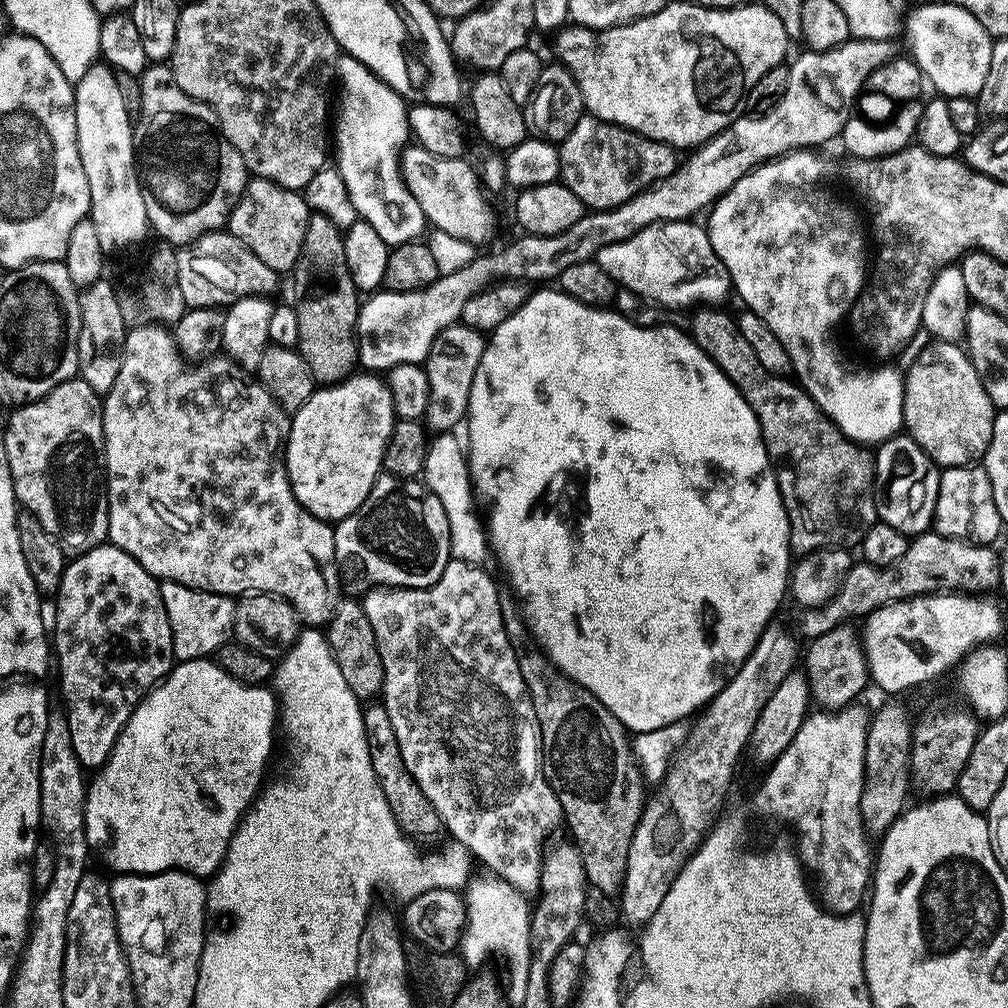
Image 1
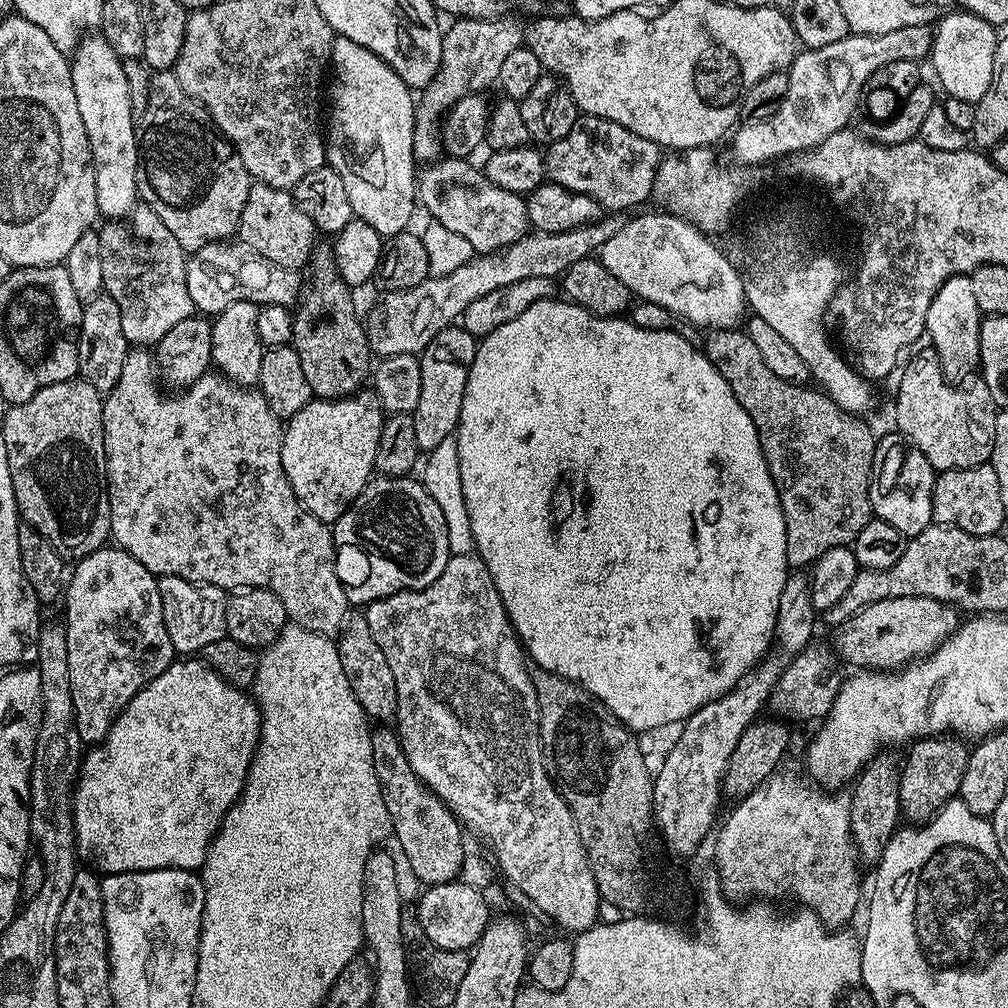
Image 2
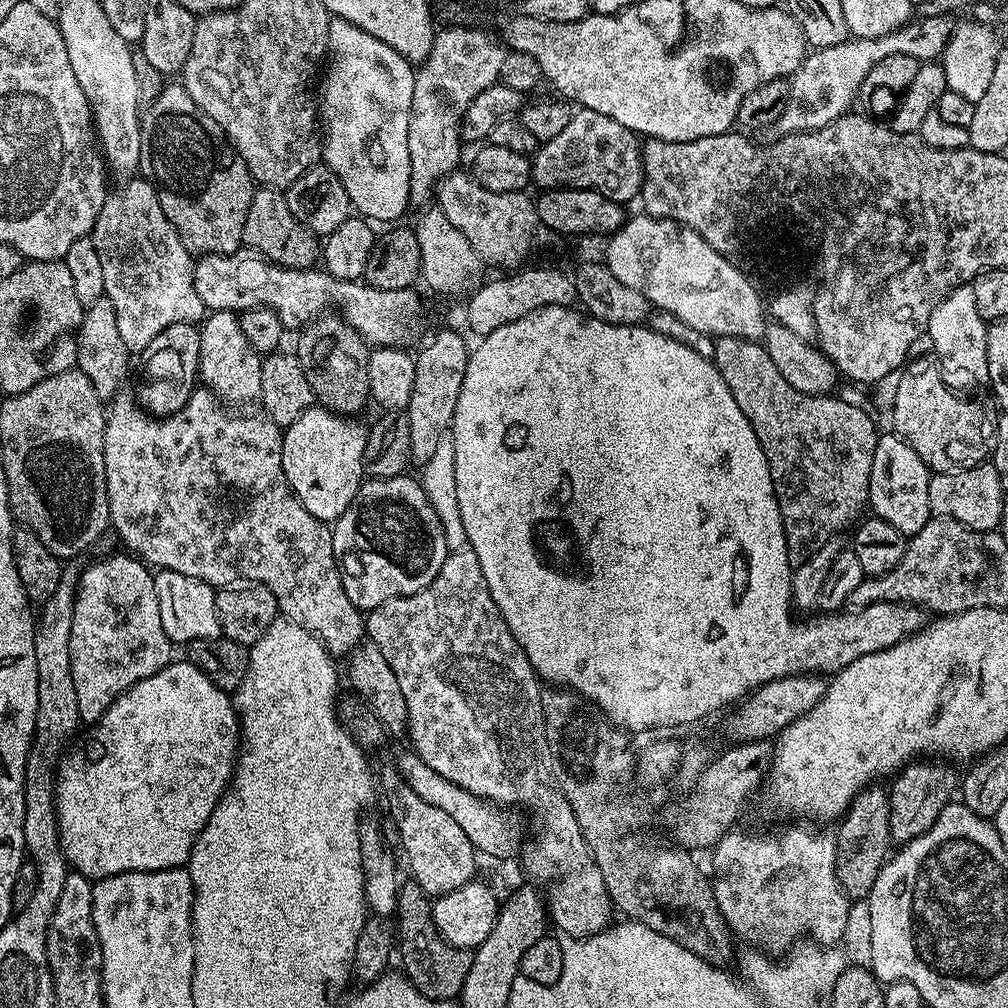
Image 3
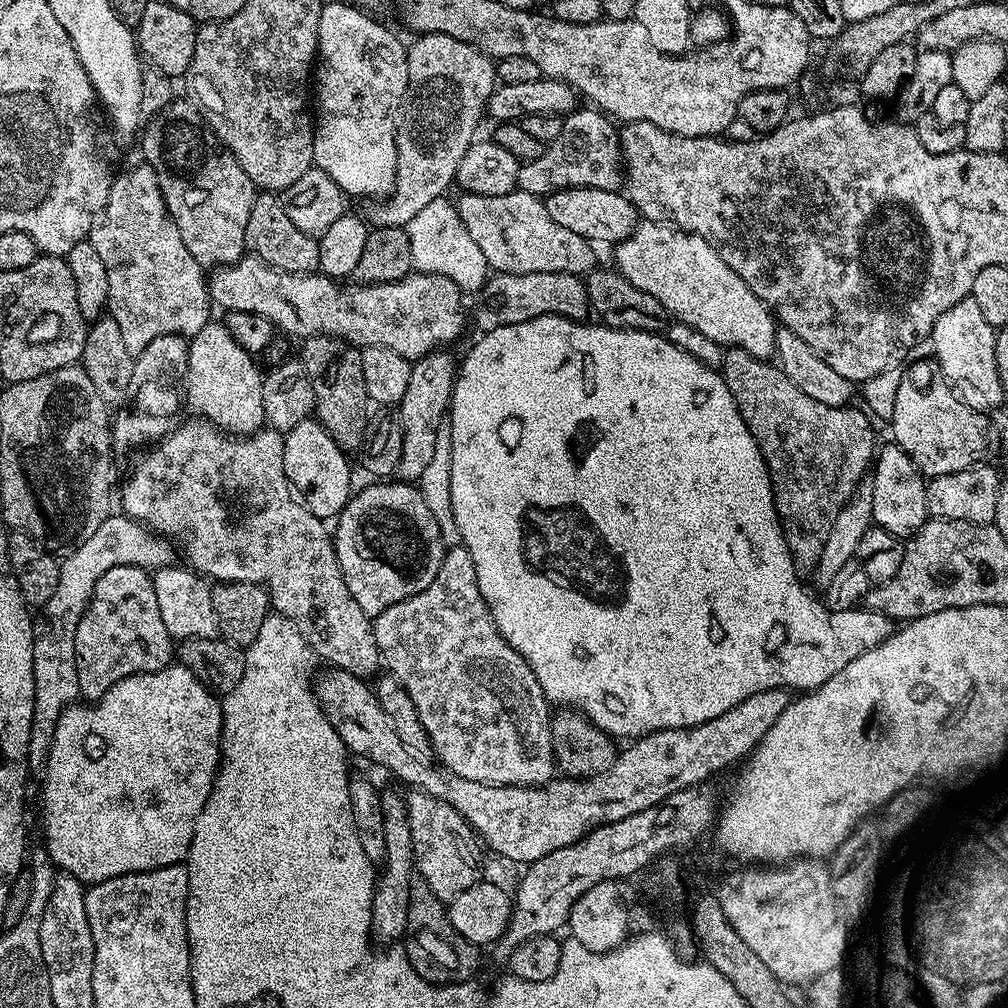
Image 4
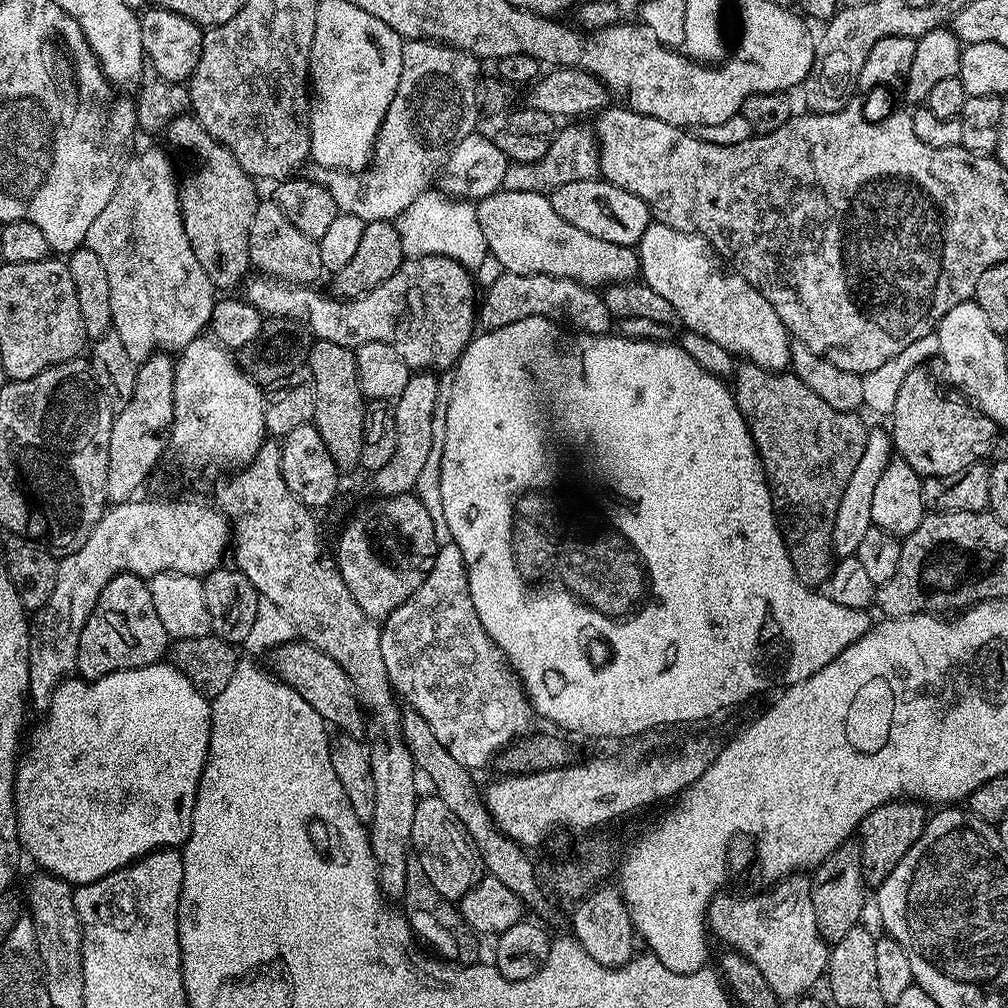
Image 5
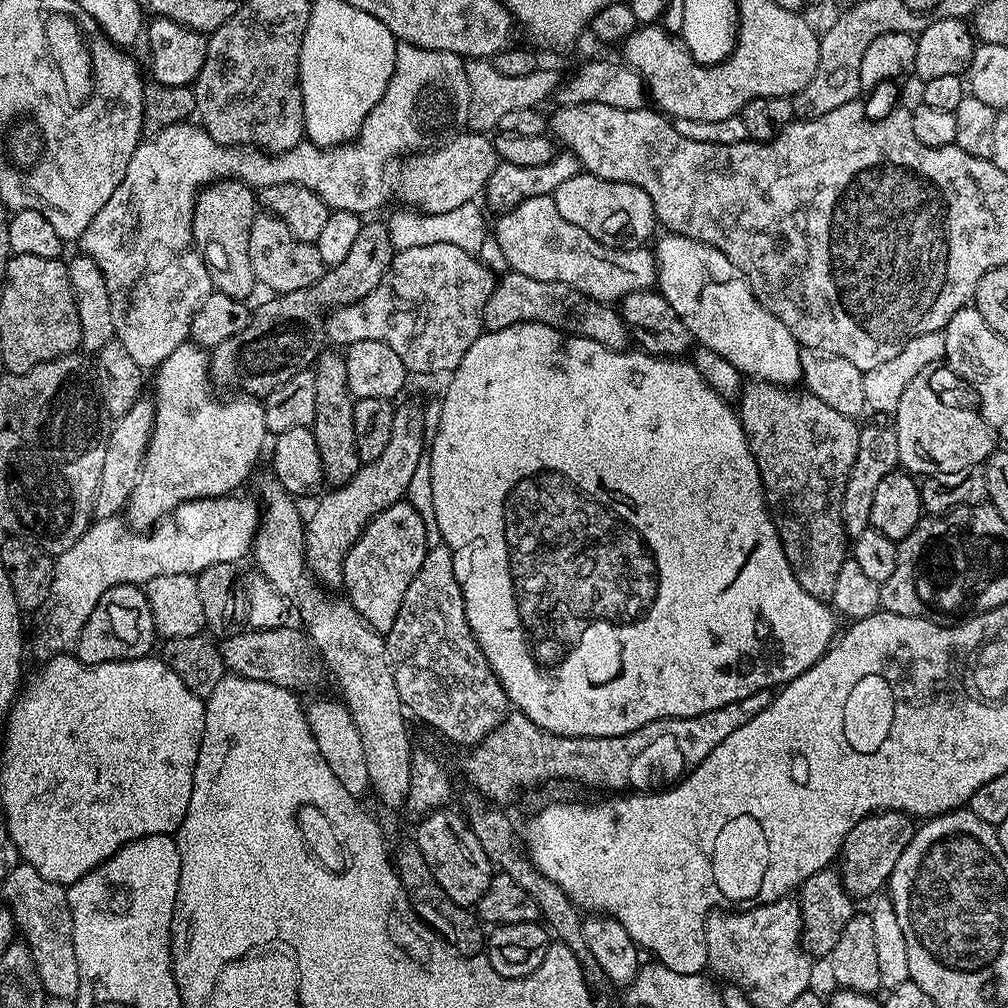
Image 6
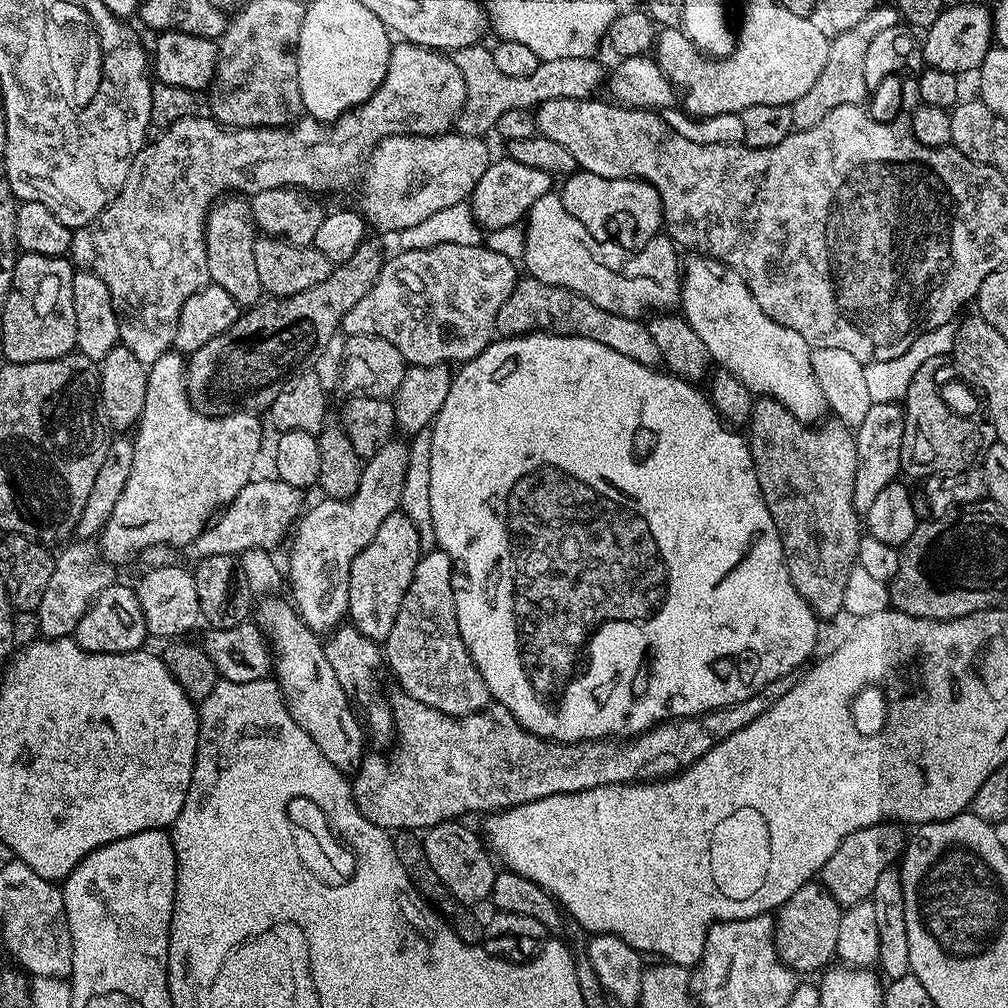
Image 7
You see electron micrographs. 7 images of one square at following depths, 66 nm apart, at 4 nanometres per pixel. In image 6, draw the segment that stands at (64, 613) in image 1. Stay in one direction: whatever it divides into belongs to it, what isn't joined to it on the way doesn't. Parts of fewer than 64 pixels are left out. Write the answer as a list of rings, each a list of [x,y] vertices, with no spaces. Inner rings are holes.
[[[119,584],[106,590],[102,598],[98,598],[98,606],[94,606],[90,618],[86,618],[86,626],[82,626],[82,634],[76,643],[74,655],[83,664],[137,660],[149,655],[157,640],[156,623],[145,589],[134,584]]]

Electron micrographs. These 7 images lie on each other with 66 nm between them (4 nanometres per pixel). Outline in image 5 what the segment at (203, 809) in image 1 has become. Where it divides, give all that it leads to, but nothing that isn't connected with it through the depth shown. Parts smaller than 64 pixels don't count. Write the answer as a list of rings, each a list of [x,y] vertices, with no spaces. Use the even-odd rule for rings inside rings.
[[[171,662],[118,670],[114,674],[106,674],[97,680],[66,678],[53,692],[52,701],[44,719],[48,720],[41,722],[40,732],[34,733],[29,740],[27,737],[26,747],[16,766],[18,838],[26,856],[40,867],[37,869],[57,876],[58,879],[65,880],[67,884],[79,886],[98,882],[98,878],[106,878],[106,874],[124,868],[127,864],[132,864],[159,849],[179,849],[186,843],[188,835],[192,833],[194,802],[198,794],[202,770],[208,761],[210,726],[212,725],[212,706],[209,697],[201,694],[192,685],[190,678],[183,676]]]

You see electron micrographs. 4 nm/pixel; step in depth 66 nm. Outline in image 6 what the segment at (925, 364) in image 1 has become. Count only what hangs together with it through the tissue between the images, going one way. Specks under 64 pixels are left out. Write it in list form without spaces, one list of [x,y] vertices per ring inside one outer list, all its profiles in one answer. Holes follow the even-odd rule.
[[[927,375],[914,378],[902,390],[898,410],[894,414],[894,427],[898,434],[899,467],[917,477],[954,474],[954,470],[980,468],[997,451],[998,437],[975,407],[959,408],[947,404],[932,389]]]

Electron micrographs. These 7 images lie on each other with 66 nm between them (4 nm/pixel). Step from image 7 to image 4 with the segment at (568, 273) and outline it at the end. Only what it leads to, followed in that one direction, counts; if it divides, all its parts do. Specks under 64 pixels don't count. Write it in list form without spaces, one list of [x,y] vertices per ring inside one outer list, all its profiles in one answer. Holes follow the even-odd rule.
[[[522,191],[497,196],[479,196],[464,192],[455,205],[460,212],[470,238],[478,242],[478,250],[486,254],[486,262],[493,273],[534,274],[535,272],[569,272],[575,276],[587,274],[597,267],[593,245],[584,237],[566,230],[546,214],[543,199]]]

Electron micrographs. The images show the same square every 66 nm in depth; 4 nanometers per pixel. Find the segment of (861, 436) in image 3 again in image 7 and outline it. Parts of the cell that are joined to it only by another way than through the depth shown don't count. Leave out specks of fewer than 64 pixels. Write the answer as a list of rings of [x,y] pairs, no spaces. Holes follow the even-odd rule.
[[[760,398],[752,405],[746,439],[758,474],[758,486],[770,510],[770,518],[774,518],[774,526],[780,531],[784,561],[794,590],[806,598],[817,617],[841,615],[844,612],[842,593],[846,590],[846,578],[850,578],[850,570],[856,564],[862,535],[862,516],[854,510],[854,470],[858,466],[858,454],[853,429],[835,418],[825,419],[815,426],[804,424],[794,418],[782,402]]]

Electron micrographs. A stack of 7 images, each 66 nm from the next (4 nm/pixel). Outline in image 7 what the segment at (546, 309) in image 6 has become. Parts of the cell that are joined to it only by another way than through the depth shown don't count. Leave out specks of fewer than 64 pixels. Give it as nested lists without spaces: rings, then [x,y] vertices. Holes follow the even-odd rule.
[[[525,275],[517,279],[514,290],[510,290],[510,296],[498,309],[496,336],[527,336],[530,332],[590,338],[590,342],[602,342],[602,346],[610,346],[610,350],[626,354],[626,358],[634,358],[634,362],[642,362],[642,366],[647,368],[656,368],[661,363],[658,346],[654,346],[654,338],[650,338],[643,319],[610,314],[610,310],[594,306],[590,298],[582,298],[582,294],[574,294],[574,290],[550,286],[538,278]]]

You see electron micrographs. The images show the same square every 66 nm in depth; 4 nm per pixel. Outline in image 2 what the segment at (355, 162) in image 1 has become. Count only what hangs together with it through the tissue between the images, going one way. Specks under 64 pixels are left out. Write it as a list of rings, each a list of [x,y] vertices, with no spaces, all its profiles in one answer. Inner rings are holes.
[[[336,36],[332,41],[330,68],[333,73],[336,71],[336,85],[332,88],[332,113],[326,116],[327,163],[335,168],[346,186],[353,217],[374,226],[381,238],[396,236],[411,225],[408,223],[416,208],[418,212],[418,161],[412,153],[417,106],[413,89],[378,54],[345,36]]]

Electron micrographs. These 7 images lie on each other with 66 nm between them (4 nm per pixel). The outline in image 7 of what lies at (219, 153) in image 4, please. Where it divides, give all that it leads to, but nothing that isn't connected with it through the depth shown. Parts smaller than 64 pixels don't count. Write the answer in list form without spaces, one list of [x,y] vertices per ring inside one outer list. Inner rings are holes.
[[[225,195],[208,211],[204,223],[204,241],[209,281],[222,286],[222,290],[226,290],[226,294],[230,294],[230,298],[234,298],[234,302],[241,306],[251,306],[262,300],[258,270],[254,266],[254,242],[257,235],[249,201],[243,195]]]

